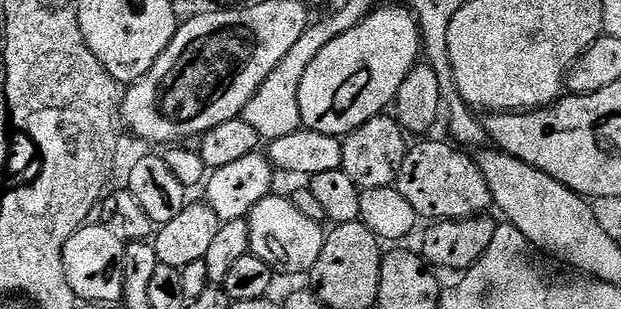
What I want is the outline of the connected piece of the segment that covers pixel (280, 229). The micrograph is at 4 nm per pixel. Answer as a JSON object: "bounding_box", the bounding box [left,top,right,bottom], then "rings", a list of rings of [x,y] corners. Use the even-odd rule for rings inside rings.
{"bounding_box":[250,193,327,275],"rings":[[[272,193],[260,205],[250,210],[250,254],[260,257],[275,273],[282,271],[286,275],[302,275],[313,272],[316,261],[324,249],[327,232],[323,224],[312,221],[296,209],[289,198],[281,199],[278,193]]]}

